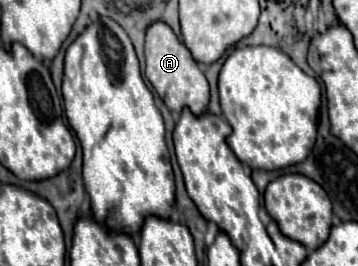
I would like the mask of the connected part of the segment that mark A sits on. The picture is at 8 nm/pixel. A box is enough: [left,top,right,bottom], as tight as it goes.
[144,21,210,115]

